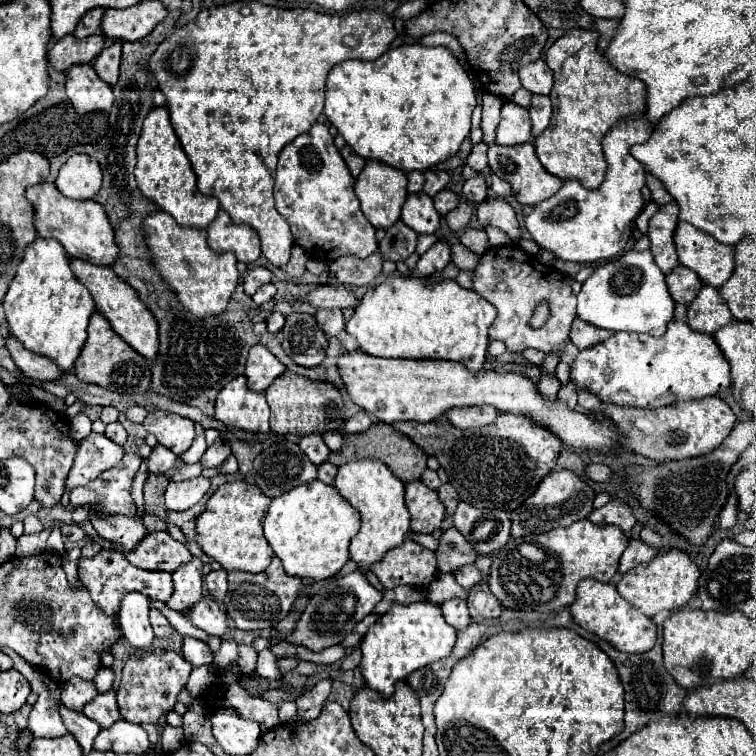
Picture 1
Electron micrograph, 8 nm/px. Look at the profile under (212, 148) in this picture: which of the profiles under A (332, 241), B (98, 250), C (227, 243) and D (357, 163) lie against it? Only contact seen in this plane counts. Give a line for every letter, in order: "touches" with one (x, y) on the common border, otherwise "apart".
A: touches (274, 182)
B: apart
C: touches (244, 224)
D: apart

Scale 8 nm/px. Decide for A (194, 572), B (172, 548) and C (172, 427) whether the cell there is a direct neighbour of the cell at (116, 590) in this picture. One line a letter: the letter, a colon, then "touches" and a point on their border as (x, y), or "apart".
A: touches (172, 587)
B: touches (138, 566)
C: apart

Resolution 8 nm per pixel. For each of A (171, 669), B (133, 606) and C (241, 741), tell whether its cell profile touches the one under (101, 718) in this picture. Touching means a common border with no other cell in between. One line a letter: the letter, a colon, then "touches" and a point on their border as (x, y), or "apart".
A: touches (117, 705)
B: apart
C: apart

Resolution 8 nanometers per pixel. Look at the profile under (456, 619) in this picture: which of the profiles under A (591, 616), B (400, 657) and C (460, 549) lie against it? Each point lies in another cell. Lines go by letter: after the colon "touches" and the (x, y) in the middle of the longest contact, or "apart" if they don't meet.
A: apart
B: touches (445, 618)
C: apart

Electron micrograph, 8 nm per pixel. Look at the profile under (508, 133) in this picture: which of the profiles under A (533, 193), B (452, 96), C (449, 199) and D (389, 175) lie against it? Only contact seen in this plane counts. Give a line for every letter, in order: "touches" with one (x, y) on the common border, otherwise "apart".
A: touches (512, 144)
B: apart
C: apart
D: apart

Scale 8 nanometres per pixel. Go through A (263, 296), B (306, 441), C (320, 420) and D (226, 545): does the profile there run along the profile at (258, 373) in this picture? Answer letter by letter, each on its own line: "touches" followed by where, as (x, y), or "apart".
A: apart
B: apart
C: touches (274, 380)
D: apart

